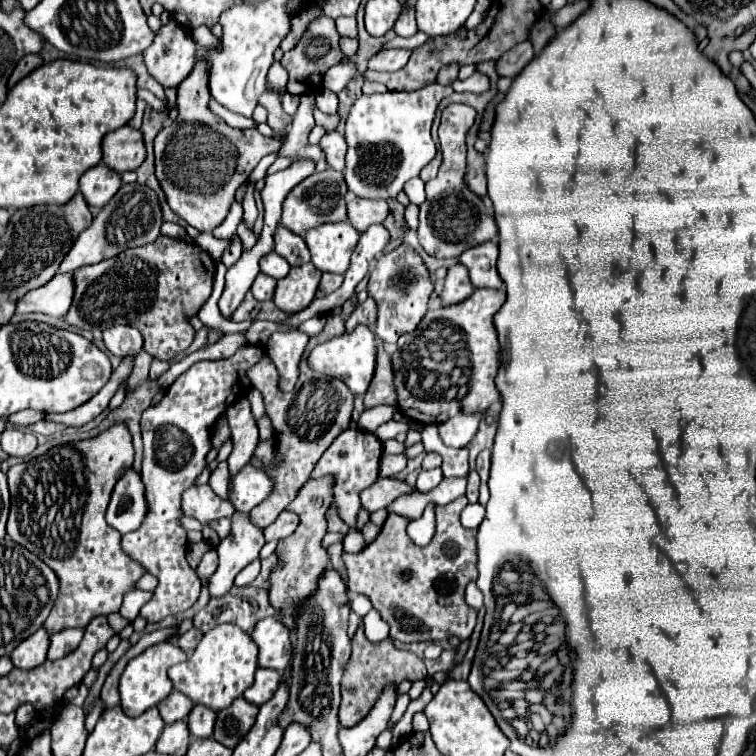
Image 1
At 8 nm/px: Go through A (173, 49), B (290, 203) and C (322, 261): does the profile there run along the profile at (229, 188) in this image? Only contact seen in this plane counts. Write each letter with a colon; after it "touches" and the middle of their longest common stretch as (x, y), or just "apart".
A: touches (189, 72)
B: apart
C: apart

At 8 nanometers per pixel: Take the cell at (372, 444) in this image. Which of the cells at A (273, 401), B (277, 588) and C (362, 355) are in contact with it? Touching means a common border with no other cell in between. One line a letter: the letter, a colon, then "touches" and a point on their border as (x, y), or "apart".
A: touches (325, 451)
B: touches (332, 485)
C: apart

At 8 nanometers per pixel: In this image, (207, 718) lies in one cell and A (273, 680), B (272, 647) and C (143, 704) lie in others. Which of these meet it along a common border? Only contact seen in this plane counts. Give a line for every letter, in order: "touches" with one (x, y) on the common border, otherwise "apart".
A: apart
B: apart
C: apart

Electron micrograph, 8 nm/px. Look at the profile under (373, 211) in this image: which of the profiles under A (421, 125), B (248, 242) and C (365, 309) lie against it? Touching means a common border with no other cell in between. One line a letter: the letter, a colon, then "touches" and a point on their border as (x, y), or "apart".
A: touches (373, 199)
B: apart
C: apart

